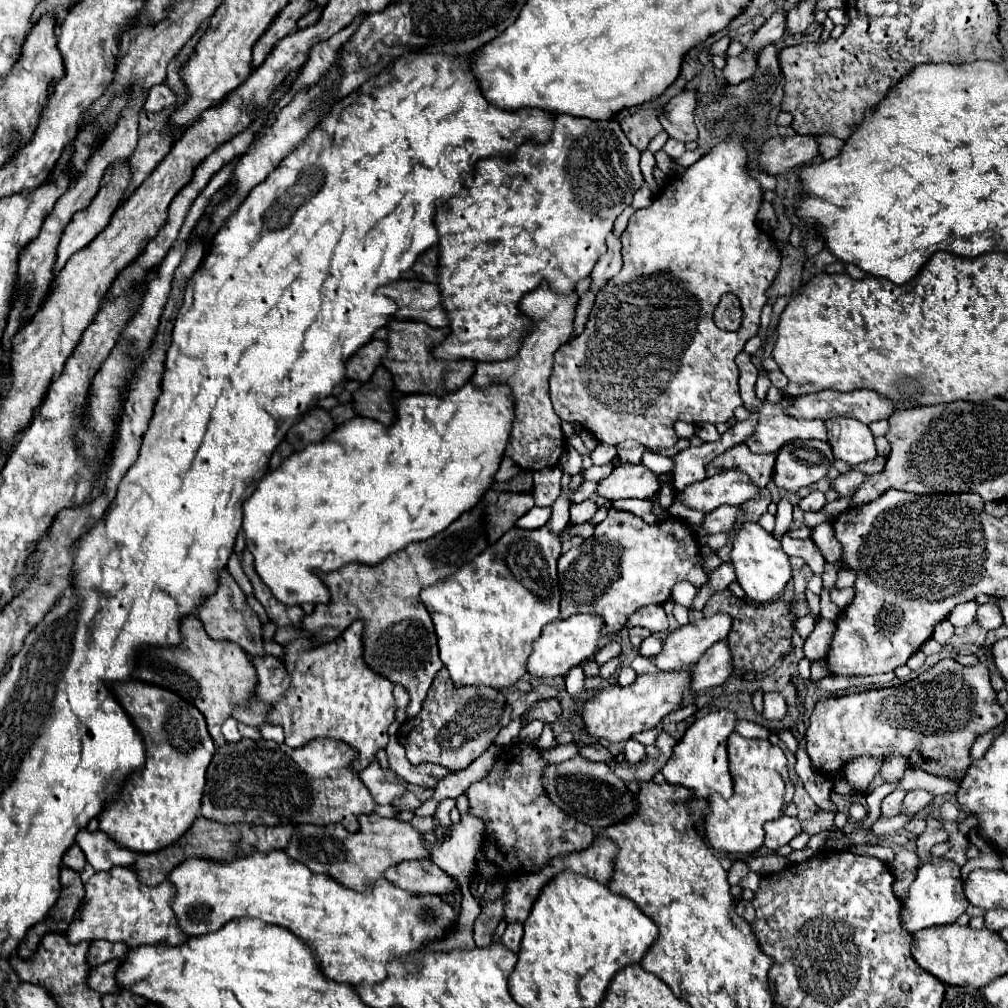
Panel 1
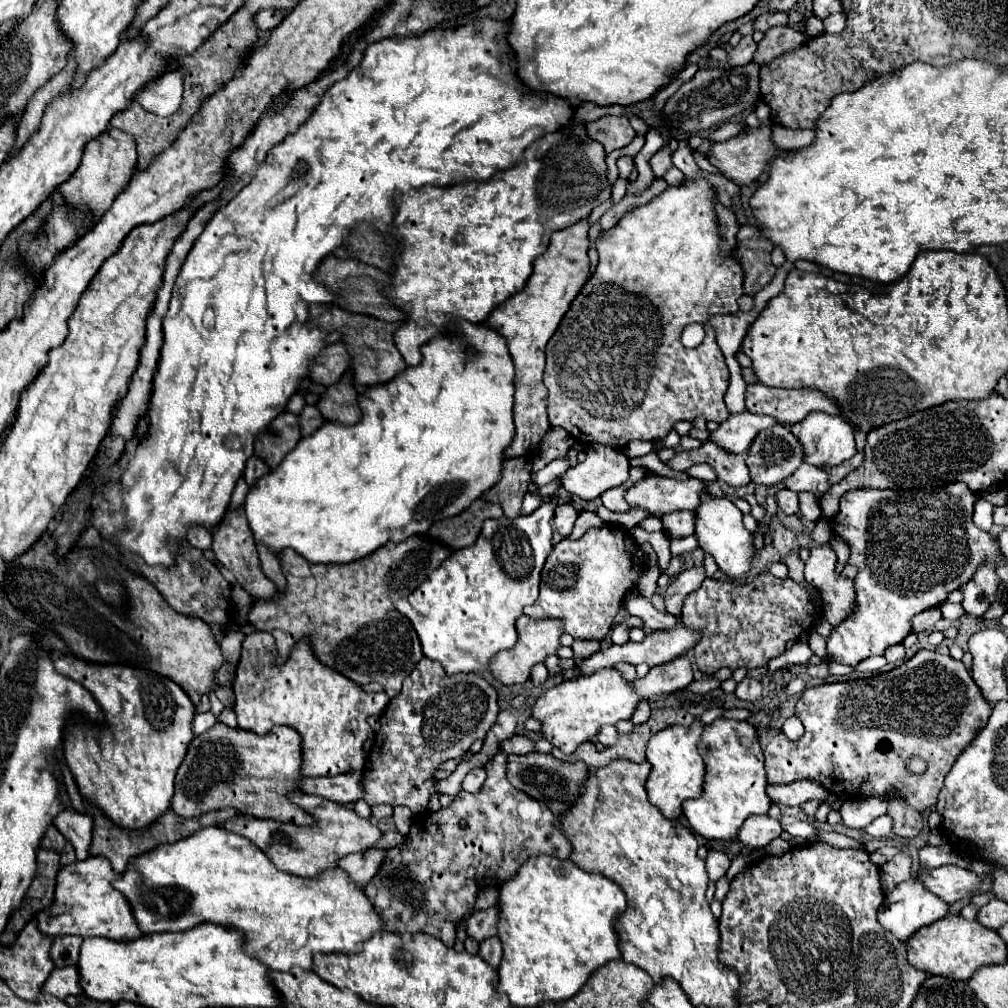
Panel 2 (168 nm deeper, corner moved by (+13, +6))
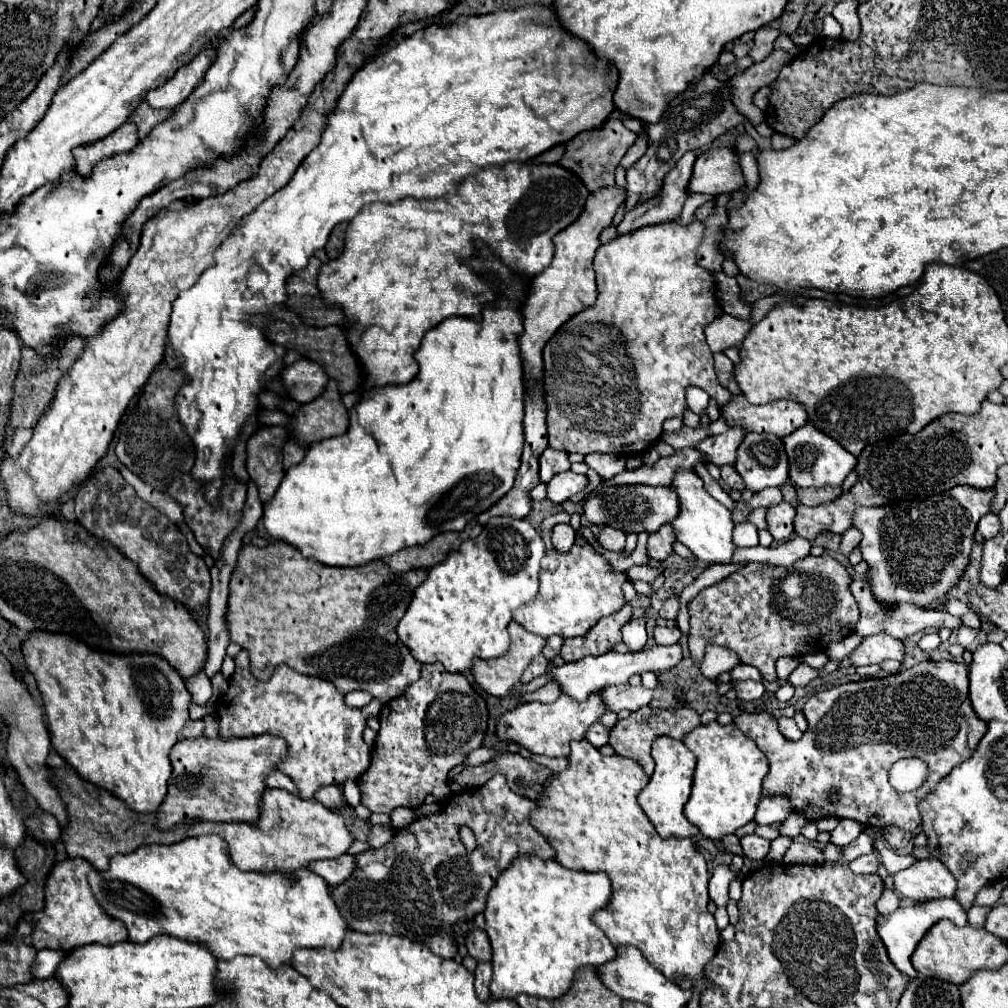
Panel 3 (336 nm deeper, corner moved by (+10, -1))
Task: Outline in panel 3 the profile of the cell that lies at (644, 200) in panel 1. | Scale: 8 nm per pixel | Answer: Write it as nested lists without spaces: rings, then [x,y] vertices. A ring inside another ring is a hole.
[[[640,133],[640,135],[638,135],[638,139],[636,139],[636,143],[628,149],[626,157],[620,161],[620,165],[622,165],[624,169],[632,167],[632,165],[634,165],[634,163],[644,155],[646,147],[648,147],[648,139],[646,139],[646,135],[644,135],[644,133]]]

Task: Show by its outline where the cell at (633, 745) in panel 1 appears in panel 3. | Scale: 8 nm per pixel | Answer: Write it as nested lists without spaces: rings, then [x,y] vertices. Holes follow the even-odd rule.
[[[596,723],[596,725],[592,725],[592,727],[588,729],[586,739],[588,739],[594,747],[600,749],[602,745],[608,745],[608,741],[610,741],[610,729],[604,727],[602,723]]]

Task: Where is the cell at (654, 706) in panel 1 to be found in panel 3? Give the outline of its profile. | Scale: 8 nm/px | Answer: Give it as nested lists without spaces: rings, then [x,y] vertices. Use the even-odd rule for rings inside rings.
[[[596,691],[592,695],[588,695],[586,701],[576,701],[564,693],[554,703],[548,703],[548,705],[538,703],[538,701],[522,703],[516,709],[512,709],[510,713],[502,715],[498,721],[498,735],[500,735],[500,739],[516,741],[522,747],[526,747],[538,755],[568,757],[568,743],[584,739],[588,727],[598,723],[606,711],[608,709],[604,707],[602,695]]]

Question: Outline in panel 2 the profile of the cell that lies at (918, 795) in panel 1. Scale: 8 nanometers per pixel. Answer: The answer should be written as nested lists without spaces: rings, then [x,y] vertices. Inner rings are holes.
[[[845,800],[839,808],[843,824],[853,830],[865,828],[885,812],[887,812],[887,800]]]

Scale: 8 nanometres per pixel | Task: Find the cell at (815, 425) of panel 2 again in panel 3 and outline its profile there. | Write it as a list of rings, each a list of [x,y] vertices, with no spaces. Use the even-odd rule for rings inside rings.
[[[810,423],[784,437],[784,447],[790,459],[790,483],[794,487],[840,485],[856,465],[856,457],[850,451],[844,451],[840,443],[832,441],[828,435],[822,435],[820,429],[812,427]]]

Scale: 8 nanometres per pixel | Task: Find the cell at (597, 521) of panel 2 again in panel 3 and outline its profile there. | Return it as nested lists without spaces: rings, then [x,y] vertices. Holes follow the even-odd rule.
[[[602,527],[598,533],[598,543],[608,551],[624,551],[626,535],[616,531],[614,527]]]

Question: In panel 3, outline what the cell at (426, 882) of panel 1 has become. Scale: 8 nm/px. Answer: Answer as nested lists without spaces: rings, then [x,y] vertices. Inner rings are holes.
[[[342,855],[336,859],[324,859],[318,863],[310,863],[308,865],[310,871],[316,871],[316,875],[324,877],[330,885],[338,885],[344,883],[346,879],[350,879],[354,875],[356,869],[356,859],[354,855]]]

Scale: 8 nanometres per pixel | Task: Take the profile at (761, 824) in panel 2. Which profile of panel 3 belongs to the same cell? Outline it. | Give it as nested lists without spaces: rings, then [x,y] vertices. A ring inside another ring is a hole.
[[[752,833],[752,835],[744,835],[744,837],[740,839],[740,843],[742,843],[742,849],[744,849],[746,857],[758,861],[758,859],[764,859],[764,857],[768,855],[772,841],[764,839],[764,837],[756,835],[756,833]]]

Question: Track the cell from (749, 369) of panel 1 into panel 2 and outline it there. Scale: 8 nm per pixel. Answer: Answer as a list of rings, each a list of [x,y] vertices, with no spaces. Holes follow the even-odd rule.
[[[741,412],[741,414],[729,416],[725,422],[721,422],[719,428],[709,434],[709,442],[719,444],[723,450],[727,450],[731,454],[747,452],[749,444],[753,442],[753,436],[757,436],[757,432],[761,432],[765,428],[771,428],[773,424],[775,424],[775,420],[769,416]]]

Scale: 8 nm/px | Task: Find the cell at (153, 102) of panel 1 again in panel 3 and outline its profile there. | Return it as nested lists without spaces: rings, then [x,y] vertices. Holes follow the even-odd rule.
[[[208,45],[206,51],[200,51],[200,55],[192,59],[192,63],[180,67],[180,71],[176,71],[176,75],[168,79],[164,87],[148,91],[146,103],[154,109],[176,109],[178,105],[182,105],[184,99],[188,99],[188,95],[200,83],[204,69],[210,65],[210,59],[212,59],[212,45]]]

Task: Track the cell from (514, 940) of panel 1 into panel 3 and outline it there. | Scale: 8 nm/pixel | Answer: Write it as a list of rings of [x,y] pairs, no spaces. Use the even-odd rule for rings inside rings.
[[[478,963],[476,967],[476,995],[480,999],[490,999],[490,981],[492,981],[492,963]]]

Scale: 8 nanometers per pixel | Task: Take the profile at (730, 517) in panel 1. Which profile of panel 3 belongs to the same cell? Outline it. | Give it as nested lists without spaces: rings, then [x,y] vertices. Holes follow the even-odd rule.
[[[666,523],[664,527],[660,527],[660,531],[650,535],[650,539],[648,539],[648,555],[652,559],[664,561],[672,553],[672,543],[674,541],[676,541],[676,535],[672,531],[672,525]]]

